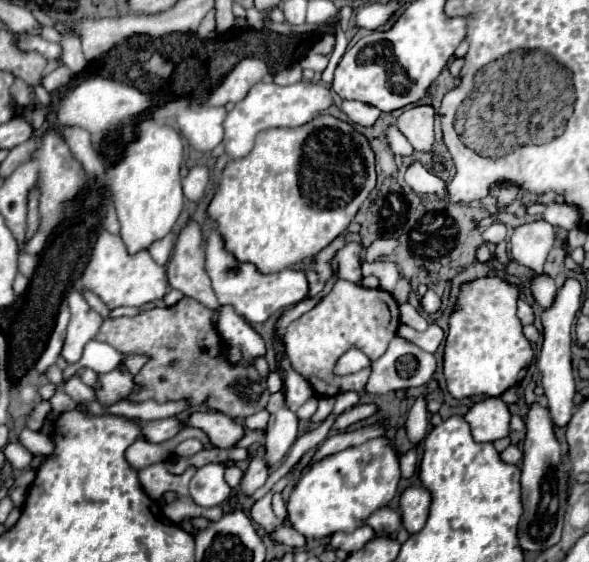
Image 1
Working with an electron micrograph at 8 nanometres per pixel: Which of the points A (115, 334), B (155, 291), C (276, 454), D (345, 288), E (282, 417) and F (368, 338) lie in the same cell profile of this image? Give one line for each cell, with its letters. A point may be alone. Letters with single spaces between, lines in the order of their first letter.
A
B
C E
D F

